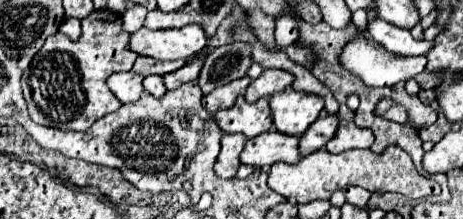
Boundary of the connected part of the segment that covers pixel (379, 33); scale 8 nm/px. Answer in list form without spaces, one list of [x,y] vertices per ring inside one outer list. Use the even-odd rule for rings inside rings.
[[[378,16],[374,18],[374,22],[368,24],[368,34],[378,44],[382,44],[388,52],[394,52],[398,56],[422,56],[432,48],[432,42],[416,40],[416,38],[412,38],[410,30],[390,26],[388,22],[380,20]]]

